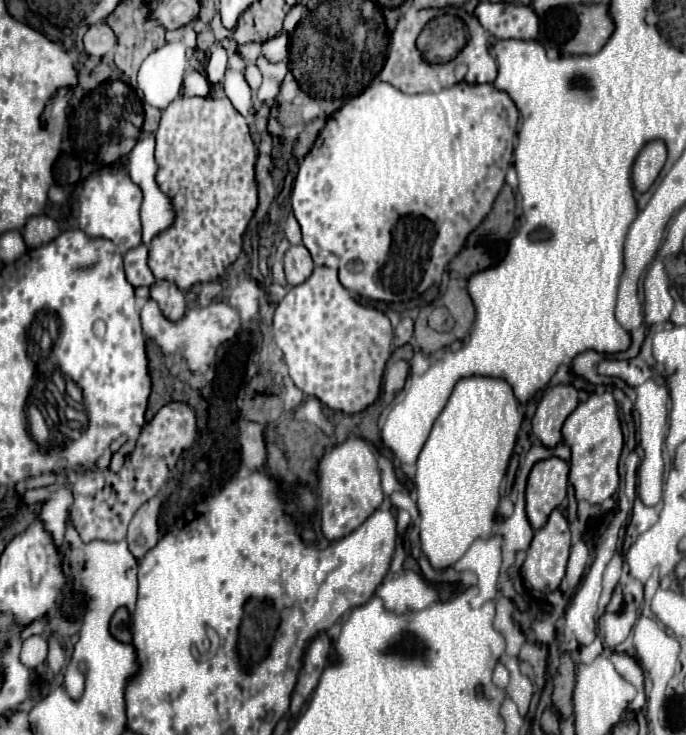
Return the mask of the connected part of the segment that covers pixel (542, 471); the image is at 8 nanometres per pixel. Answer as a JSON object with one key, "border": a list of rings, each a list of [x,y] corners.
{"border":[[[546,458],[534,464],[526,486],[526,514],[534,530],[540,530],[550,512],[566,498],[568,464],[562,458]]]}

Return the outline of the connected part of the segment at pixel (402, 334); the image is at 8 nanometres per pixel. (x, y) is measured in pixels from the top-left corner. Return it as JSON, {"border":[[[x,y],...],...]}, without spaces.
{"border":[[[402,318],[402,322],[396,328],[396,336],[394,336],[394,344],[396,346],[404,346],[410,342],[410,338],[414,336],[414,322],[412,318]]]}

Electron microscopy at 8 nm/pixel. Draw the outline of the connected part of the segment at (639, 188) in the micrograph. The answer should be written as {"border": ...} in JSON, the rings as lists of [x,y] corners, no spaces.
{"border":[[[652,140],[642,148],[632,170],[632,184],[638,194],[644,194],[654,184],[664,162],[666,162],[666,144],[662,140]]]}

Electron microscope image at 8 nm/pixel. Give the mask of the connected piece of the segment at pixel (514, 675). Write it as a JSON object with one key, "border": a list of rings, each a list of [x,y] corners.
{"border":[[[508,658],[508,672],[510,672],[508,696],[514,702],[518,702],[518,712],[528,712],[528,704],[532,698],[532,680],[520,672],[518,658]]]}

